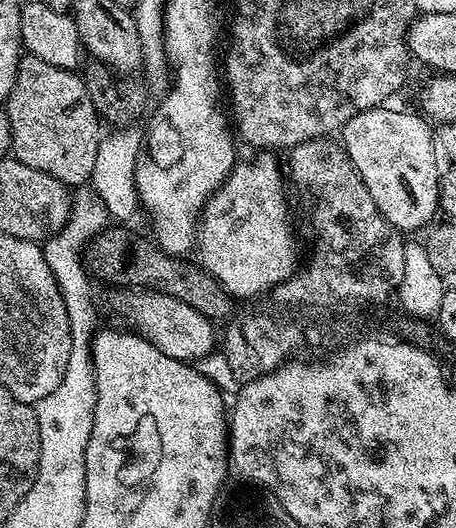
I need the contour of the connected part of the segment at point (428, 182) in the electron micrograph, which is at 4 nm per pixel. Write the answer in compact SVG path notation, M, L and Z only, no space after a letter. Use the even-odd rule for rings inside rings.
M394 105L356 113L356 117L343 125L340 142L356 173L360 173L368 193L372 193L372 201L376 201L376 209L380 209L382 216L403 233L418 231L423 226L422 231L440 211L440 151L436 146L436 131L431 120L421 114L397 111L390 106Z

